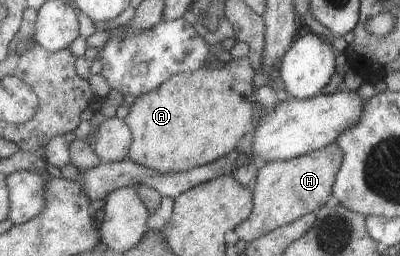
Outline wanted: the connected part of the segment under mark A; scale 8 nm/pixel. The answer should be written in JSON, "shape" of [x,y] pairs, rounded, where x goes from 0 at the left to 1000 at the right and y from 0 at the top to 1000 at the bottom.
{"shape":[[[618,223],[578,227],[550,262],[433,293],[393,352],[353,371],[330,402],[325,449],[313,457],[335,539],[323,613],[410,676],[463,672],[555,621],[558,605],[590,582],[608,527],[638,477],[635,293],[640,285]]]}

